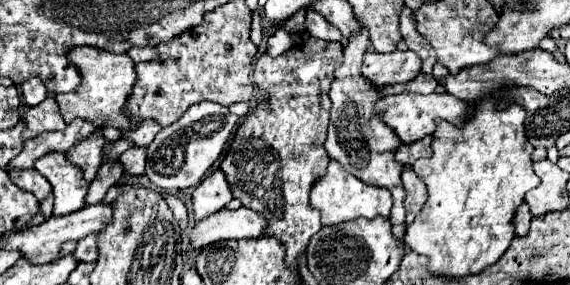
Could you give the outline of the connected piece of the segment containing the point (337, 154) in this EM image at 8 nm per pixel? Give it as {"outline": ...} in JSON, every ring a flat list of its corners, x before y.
{"outline":[[359,23,359,31,351,35,351,39,343,49,345,59,341,67,335,69,335,79,331,83,329,97,333,107,331,107,331,121,329,121,329,135,325,141,325,149,331,159,339,161,345,171,353,173,363,183,387,187,393,193,395,203,389,219,393,225,393,235,399,241,403,241,403,233,405,233,405,209,403,209,405,191,401,185,403,165,395,161,395,151,401,145,401,139,395,137,395,131,391,131,383,123,383,119,379,119,379,115,375,113,375,103,383,97,379,91,381,87,375,87,367,83,367,79,363,79,361,63,363,63,363,55,369,51,369,45,371,41,367,39,367,27]]}

